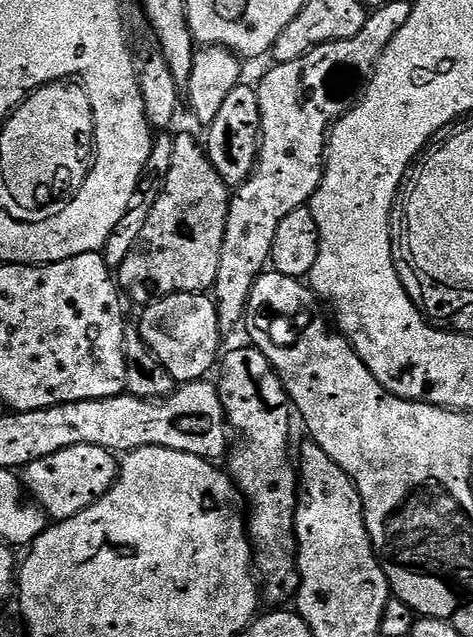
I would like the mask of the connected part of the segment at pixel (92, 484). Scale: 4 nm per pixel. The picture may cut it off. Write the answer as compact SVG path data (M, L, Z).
M78 445L32 461L25 469L25 488L42 505L48 518L64 521L85 511L94 501L101 500L118 475L116 454L101 447Z

